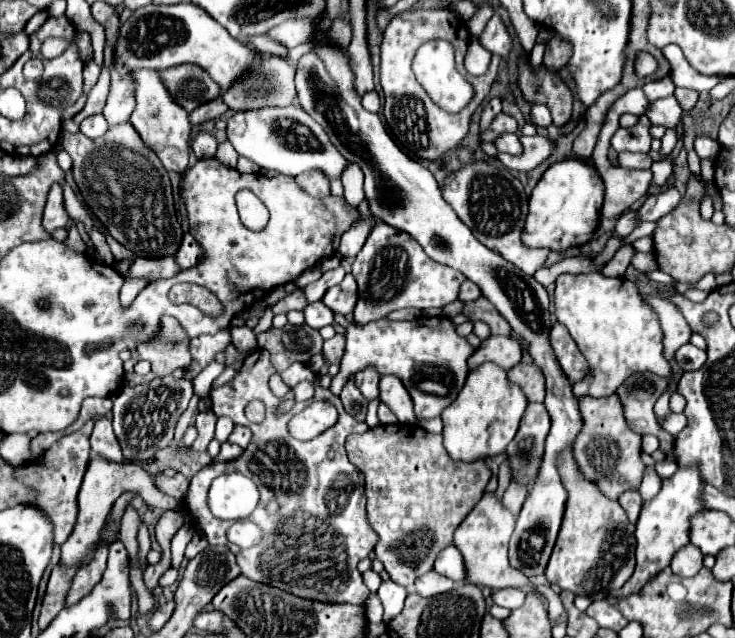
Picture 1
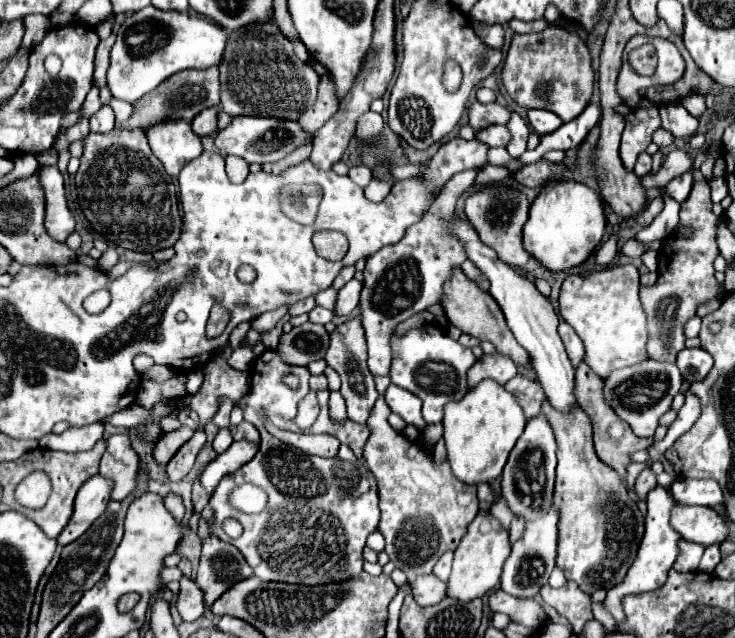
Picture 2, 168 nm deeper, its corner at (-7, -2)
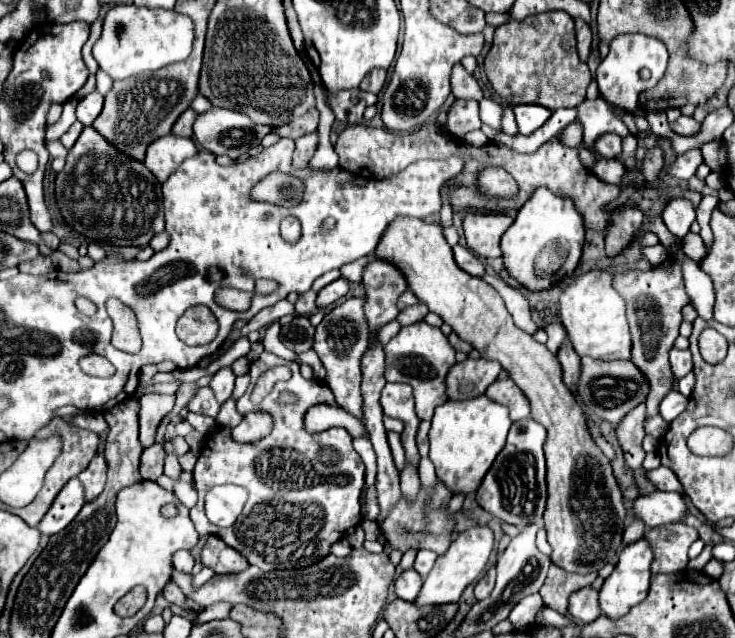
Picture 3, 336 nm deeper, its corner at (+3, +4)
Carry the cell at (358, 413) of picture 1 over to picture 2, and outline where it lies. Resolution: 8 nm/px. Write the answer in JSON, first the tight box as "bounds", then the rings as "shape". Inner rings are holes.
{"bounds":[324,316,378,424],"shape":[[[354,316],[350,320],[346,320],[344,324],[336,326],[336,330],[330,334],[330,348],[324,356],[324,360],[328,366],[332,366],[340,374],[340,378],[342,378],[340,394],[346,400],[348,418],[358,424],[366,424],[370,410],[378,398],[378,390],[374,386],[374,376],[368,372],[366,358],[368,358],[366,336],[364,336],[364,326],[360,326],[360,316]]]}

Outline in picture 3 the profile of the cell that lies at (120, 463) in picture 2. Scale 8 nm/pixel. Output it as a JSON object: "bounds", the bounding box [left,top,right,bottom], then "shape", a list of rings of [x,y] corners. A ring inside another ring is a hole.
{"bounds":[78,454,108,502],"shape":[[[96,454],[96,456],[92,458],[92,462],[88,464],[88,468],[86,468],[82,474],[78,474],[78,478],[80,478],[82,484],[84,484],[86,500],[88,500],[88,502],[94,500],[94,498],[102,492],[102,488],[104,488],[104,484],[106,484],[106,472],[108,472],[108,464],[106,464],[104,454]]]}

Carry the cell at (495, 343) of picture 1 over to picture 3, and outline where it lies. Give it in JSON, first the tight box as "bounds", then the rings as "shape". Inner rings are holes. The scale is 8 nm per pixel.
{"bounds":[446,360,502,398],"shape":[[[464,360],[450,368],[450,374],[446,376],[446,388],[448,398],[466,398],[466,396],[478,396],[484,394],[486,388],[498,378],[502,372],[500,362],[494,360]]]}

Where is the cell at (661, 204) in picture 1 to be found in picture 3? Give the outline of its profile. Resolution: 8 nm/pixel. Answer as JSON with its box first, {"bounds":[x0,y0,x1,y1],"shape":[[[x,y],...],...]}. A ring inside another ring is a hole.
{"bounds":[666,150,702,180],"shape":[[[688,150],[686,154],[678,156],[668,168],[666,168],[666,174],[672,176],[672,178],[678,178],[678,180],[688,180],[692,174],[696,174],[696,168],[698,164],[702,162],[702,152],[700,150]]]}

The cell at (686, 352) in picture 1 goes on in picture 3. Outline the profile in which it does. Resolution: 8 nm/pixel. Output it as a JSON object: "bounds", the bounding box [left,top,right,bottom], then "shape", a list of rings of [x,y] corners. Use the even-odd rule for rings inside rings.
{"bounds":[670,348,694,378],"shape":[[[672,348],[672,350],[670,350],[670,366],[672,366],[672,372],[674,372],[676,378],[682,378],[682,376],[686,376],[688,372],[692,372],[694,362],[692,362],[690,350]]]}

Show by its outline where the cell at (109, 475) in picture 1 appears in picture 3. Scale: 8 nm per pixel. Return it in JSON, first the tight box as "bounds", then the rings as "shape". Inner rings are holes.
{"bounds":[38,478,84,536],"shape":[[[72,478],[64,486],[64,490],[60,490],[58,498],[54,500],[54,506],[50,506],[46,518],[42,518],[42,522],[38,524],[38,530],[46,536],[58,534],[74,520],[74,516],[78,516],[84,504],[84,486],[78,478]]]}

